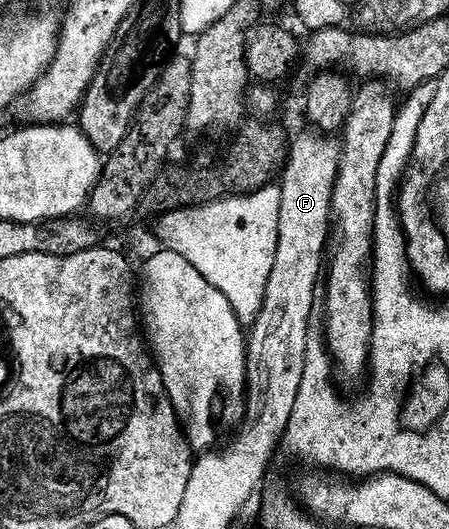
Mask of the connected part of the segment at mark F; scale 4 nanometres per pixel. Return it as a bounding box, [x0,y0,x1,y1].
[262,133,341,317]

